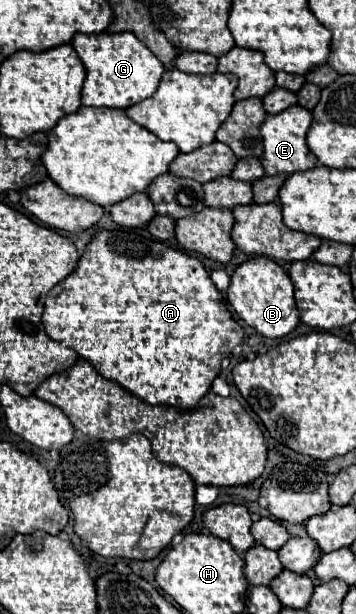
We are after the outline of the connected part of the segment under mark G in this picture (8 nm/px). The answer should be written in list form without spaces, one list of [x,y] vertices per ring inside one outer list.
[[[132,32],[118,34],[76,34],[72,46],[78,52],[84,68],[86,80],[82,88],[82,104],[86,106],[108,106],[108,108],[128,108],[144,98],[150,98],[158,88],[164,74],[164,64],[134,38]]]

